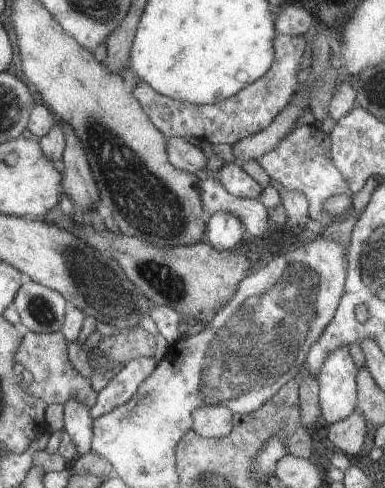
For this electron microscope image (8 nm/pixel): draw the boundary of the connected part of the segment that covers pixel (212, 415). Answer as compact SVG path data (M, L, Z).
M204 406L194 410L194 428L205 438L226 437L234 429L234 413L227 406Z

